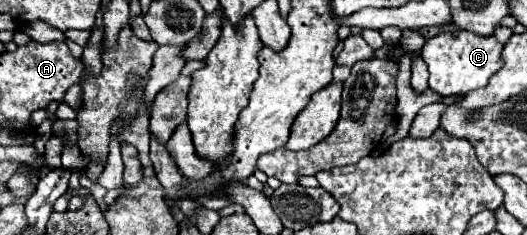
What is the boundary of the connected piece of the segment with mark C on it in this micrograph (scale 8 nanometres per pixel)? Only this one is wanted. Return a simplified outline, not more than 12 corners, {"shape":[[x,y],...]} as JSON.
{"shape":[[441,33],[423,45],[441,97],[485,87],[503,67],[493,35]]}

